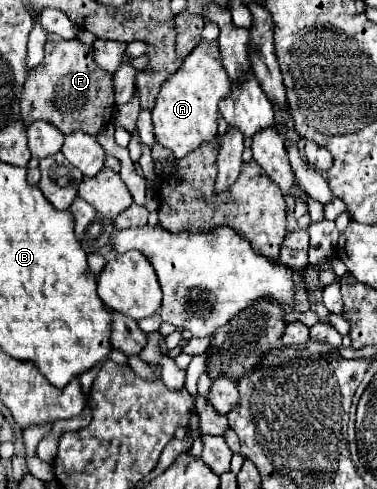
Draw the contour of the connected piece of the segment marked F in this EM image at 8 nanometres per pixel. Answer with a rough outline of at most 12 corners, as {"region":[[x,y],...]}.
{"region":[[47,35],[21,119],[97,135],[113,117],[113,73],[93,47]]}

